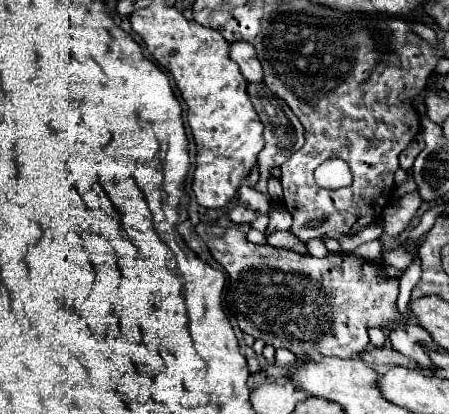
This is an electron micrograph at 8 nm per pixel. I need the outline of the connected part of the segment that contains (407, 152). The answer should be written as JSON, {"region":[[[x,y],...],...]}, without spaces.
{"region":[[[415,137],[415,139],[411,141],[411,145],[409,145],[407,149],[403,149],[403,151],[401,151],[401,155],[399,155],[399,165],[401,165],[401,169],[409,171],[409,169],[413,167],[415,157],[421,153],[421,149],[423,149],[423,147],[425,147],[425,141]]]}

